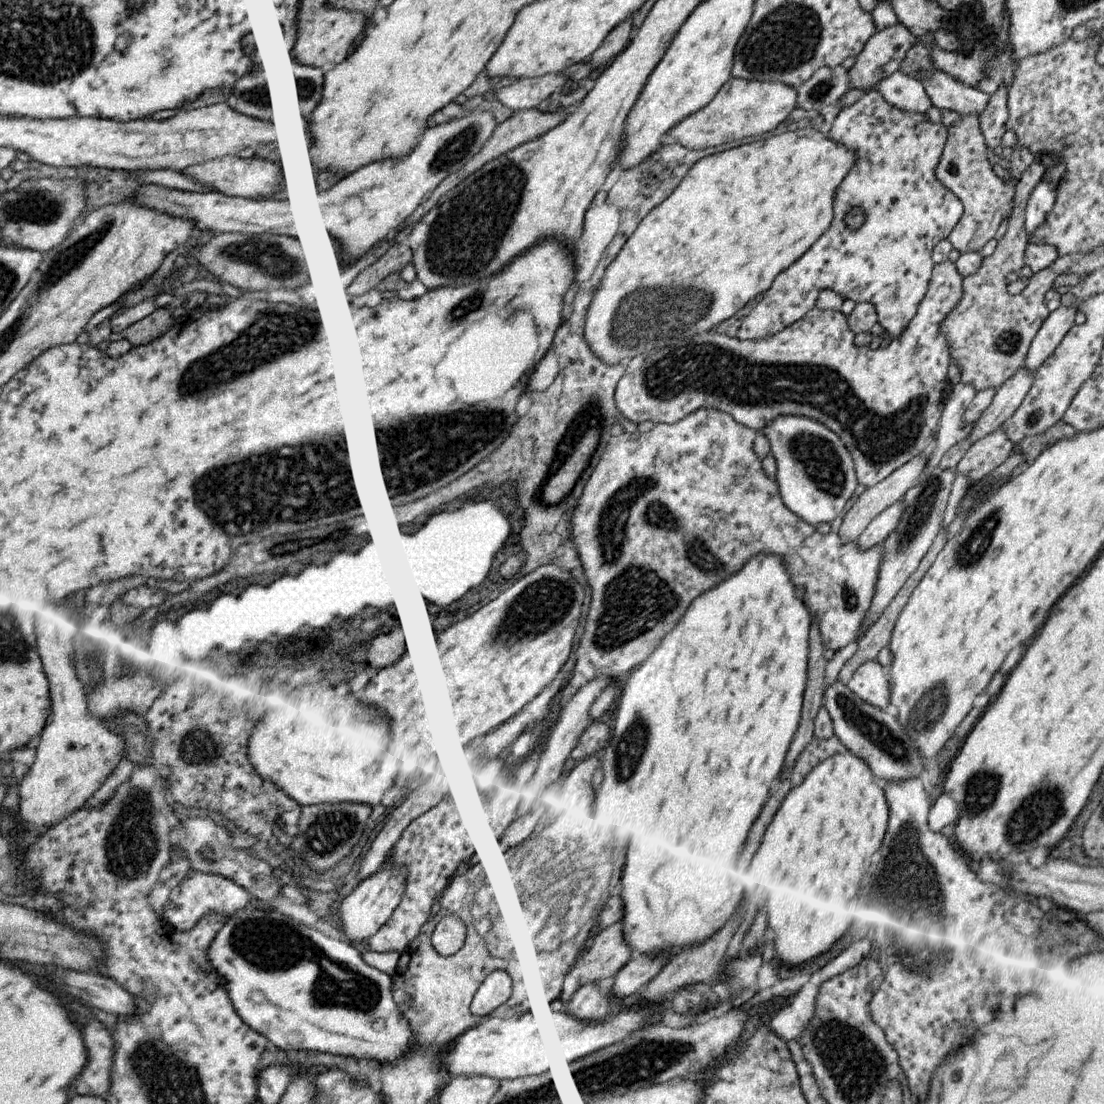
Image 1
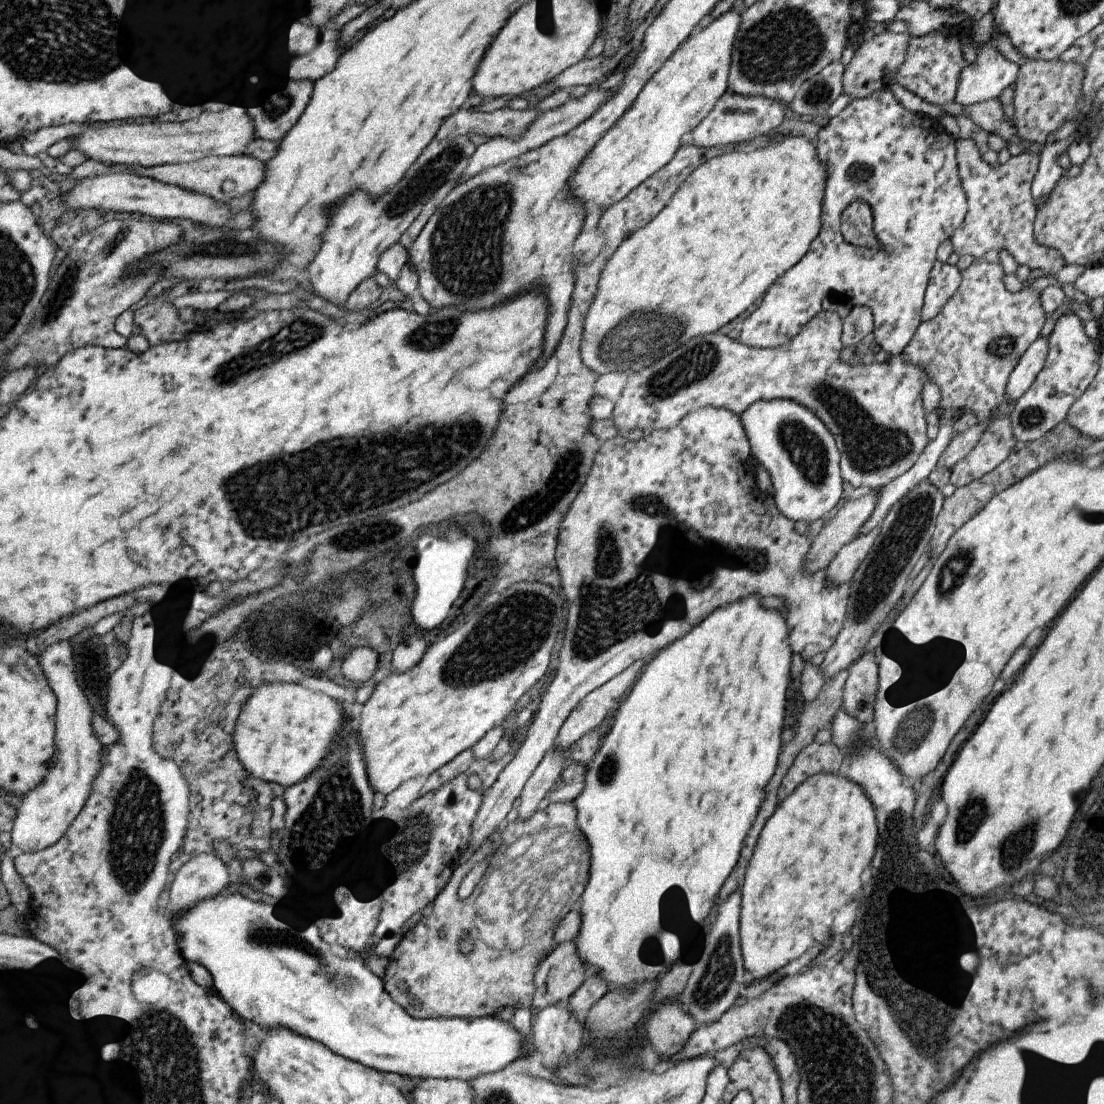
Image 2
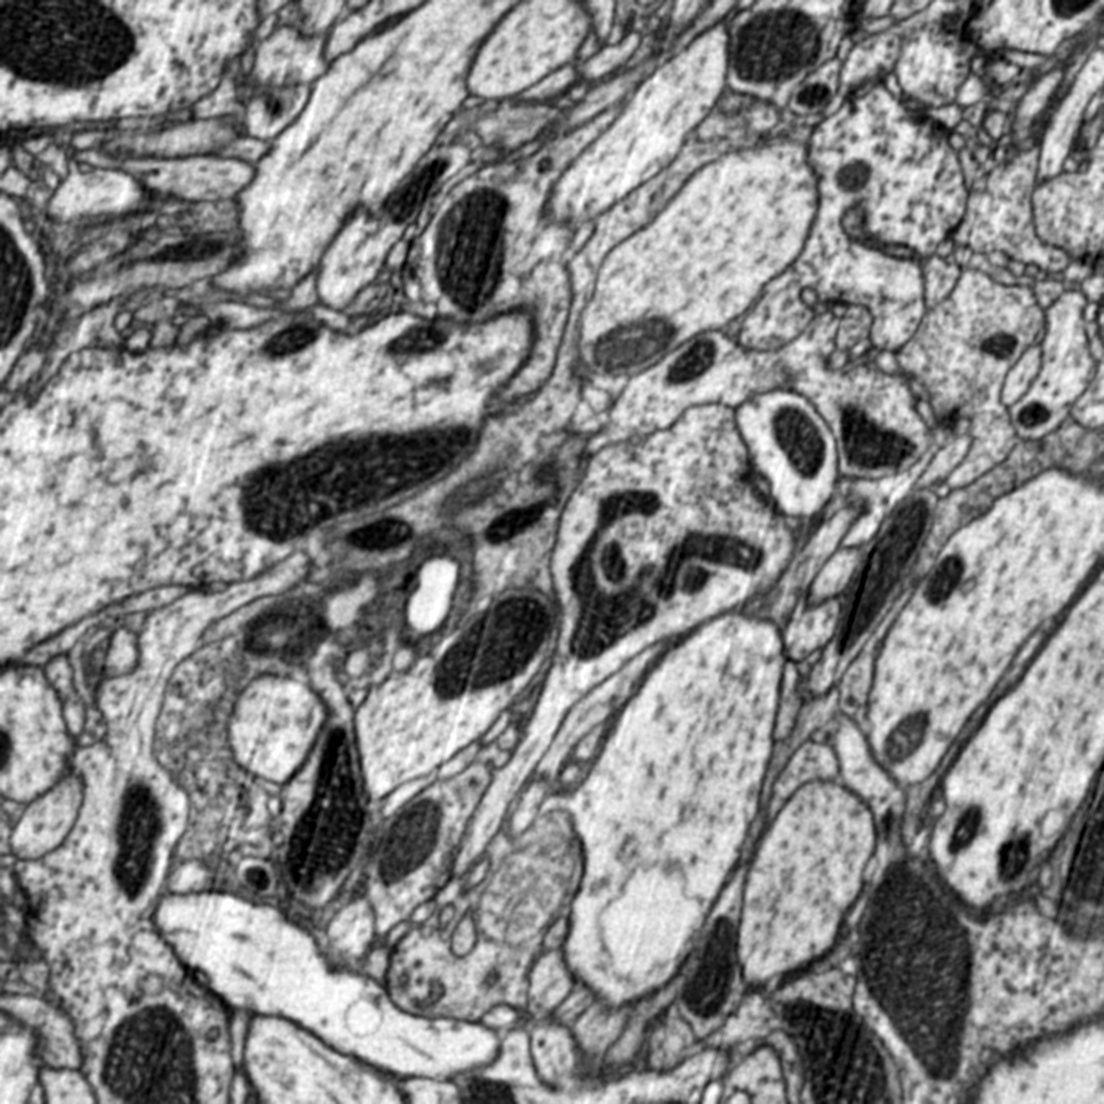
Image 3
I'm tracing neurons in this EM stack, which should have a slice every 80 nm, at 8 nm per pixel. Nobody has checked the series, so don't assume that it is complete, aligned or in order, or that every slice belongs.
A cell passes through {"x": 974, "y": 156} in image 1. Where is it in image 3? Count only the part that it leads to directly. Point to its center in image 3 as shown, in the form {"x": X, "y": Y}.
{"x": 999, "y": 213}

